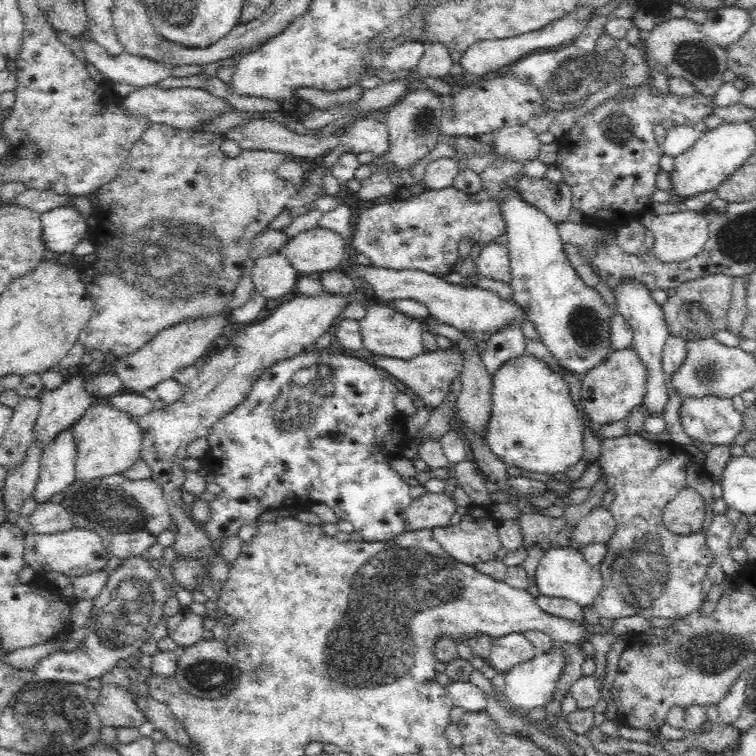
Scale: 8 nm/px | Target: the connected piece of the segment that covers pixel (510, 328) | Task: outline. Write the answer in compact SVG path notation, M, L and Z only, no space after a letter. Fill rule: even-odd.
M512 323L492 333L487 340L487 348L481 354L486 371L493 376L504 363L524 355L525 346L526 337L520 325Z

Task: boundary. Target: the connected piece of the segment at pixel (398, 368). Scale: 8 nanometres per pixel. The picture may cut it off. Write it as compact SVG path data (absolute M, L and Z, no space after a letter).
M450 347L449 349L438 349L434 352L424 352L419 354L417 357L411 358L410 360L402 360L402 359L395 359L390 357L368 357L362 359L366 359L366 361L375 367L381 369L385 374L387 374L391 379L393 379L399 386L406 391L408 391L411 395L418 395L422 400L430 407L436 407L442 402L444 402L446 396L448 396L448 390L450 390L450 386L452 381L461 374L463 371L463 356L462 353L459 351L459 348Z

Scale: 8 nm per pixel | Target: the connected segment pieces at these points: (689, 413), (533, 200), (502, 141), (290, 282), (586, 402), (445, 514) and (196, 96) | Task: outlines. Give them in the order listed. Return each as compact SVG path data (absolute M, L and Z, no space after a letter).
M714 396L686 398L679 416L684 432L691 439L713 445L733 446L744 424L743 415L732 407L731 399Z
M527 176L512 183L522 200L547 214L553 223L558 225L568 221L568 215L573 208L572 191L564 181L555 183L545 178Z
M527 124L503 127L493 131L494 151L510 160L534 160L540 153L541 143Z
M282 252L261 256L249 265L255 288L266 300L295 289L299 273Z
M632 346L619 351L613 350L602 364L596 364L580 378L581 402L589 420L596 427L624 420L644 400L646 367Z
M444 492L440 494L426 493L421 498L412 501L408 506L404 521L406 530L432 530L451 525L451 517L457 512L454 500Z
M155 85L139 87L121 99L121 107L129 116L144 116L150 123L166 124L176 130L191 130L208 123L215 116L224 114L232 107L223 98L216 98L207 90L199 88L174 88L162 90Z

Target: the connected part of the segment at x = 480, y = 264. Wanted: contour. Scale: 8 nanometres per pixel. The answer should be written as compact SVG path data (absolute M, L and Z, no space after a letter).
M487 243L478 253L475 269L489 280L510 284L511 262L507 244Z

